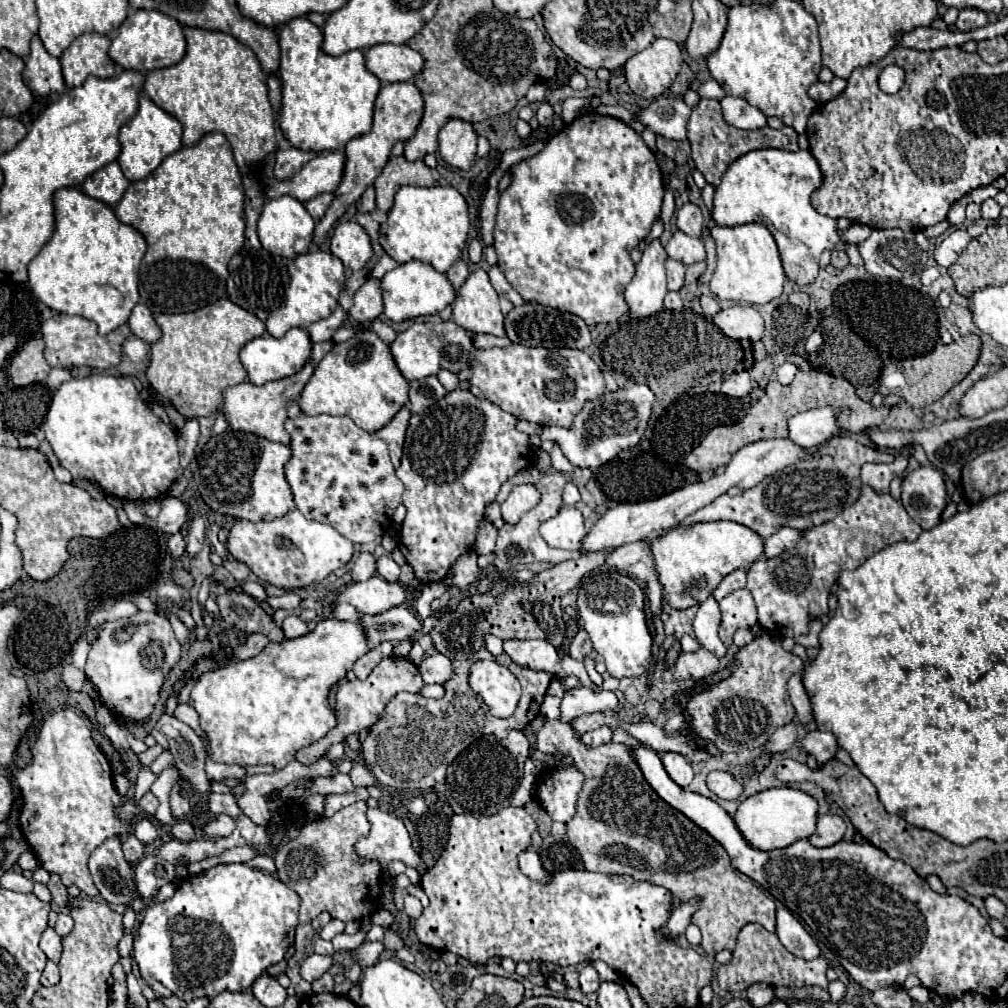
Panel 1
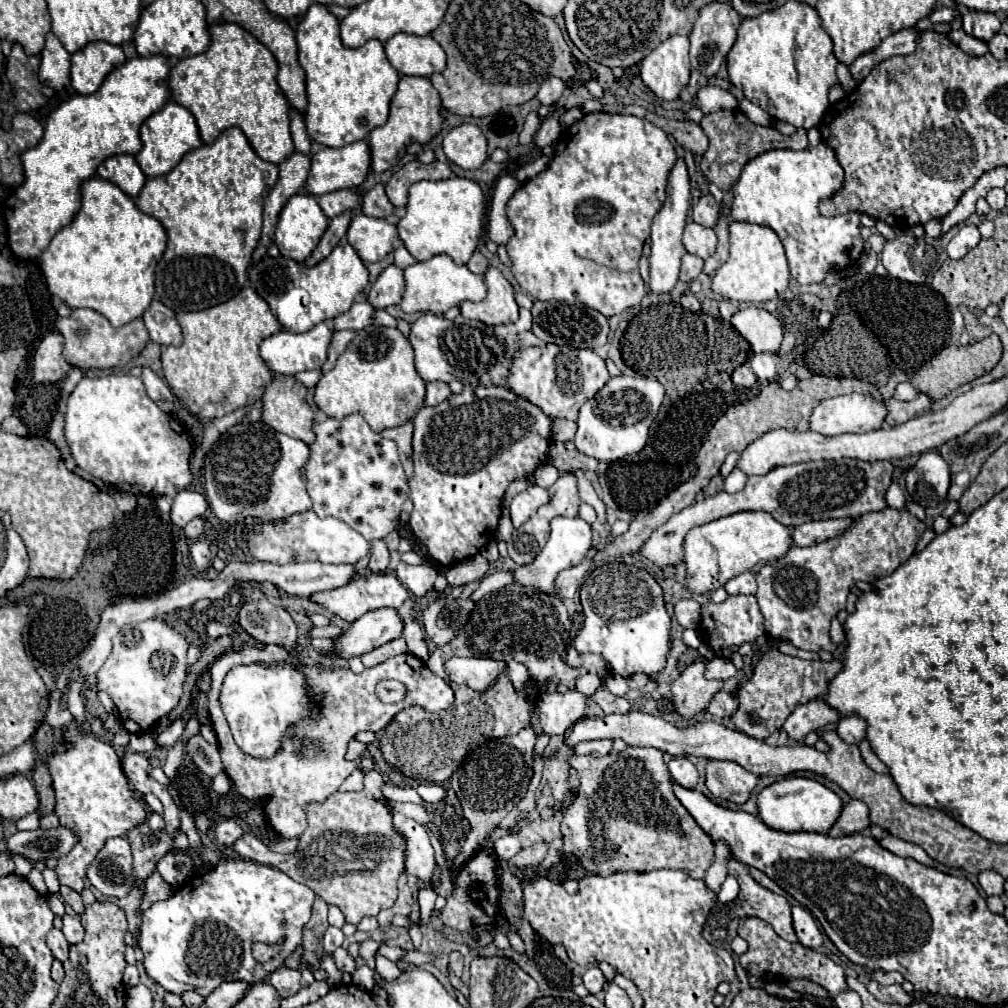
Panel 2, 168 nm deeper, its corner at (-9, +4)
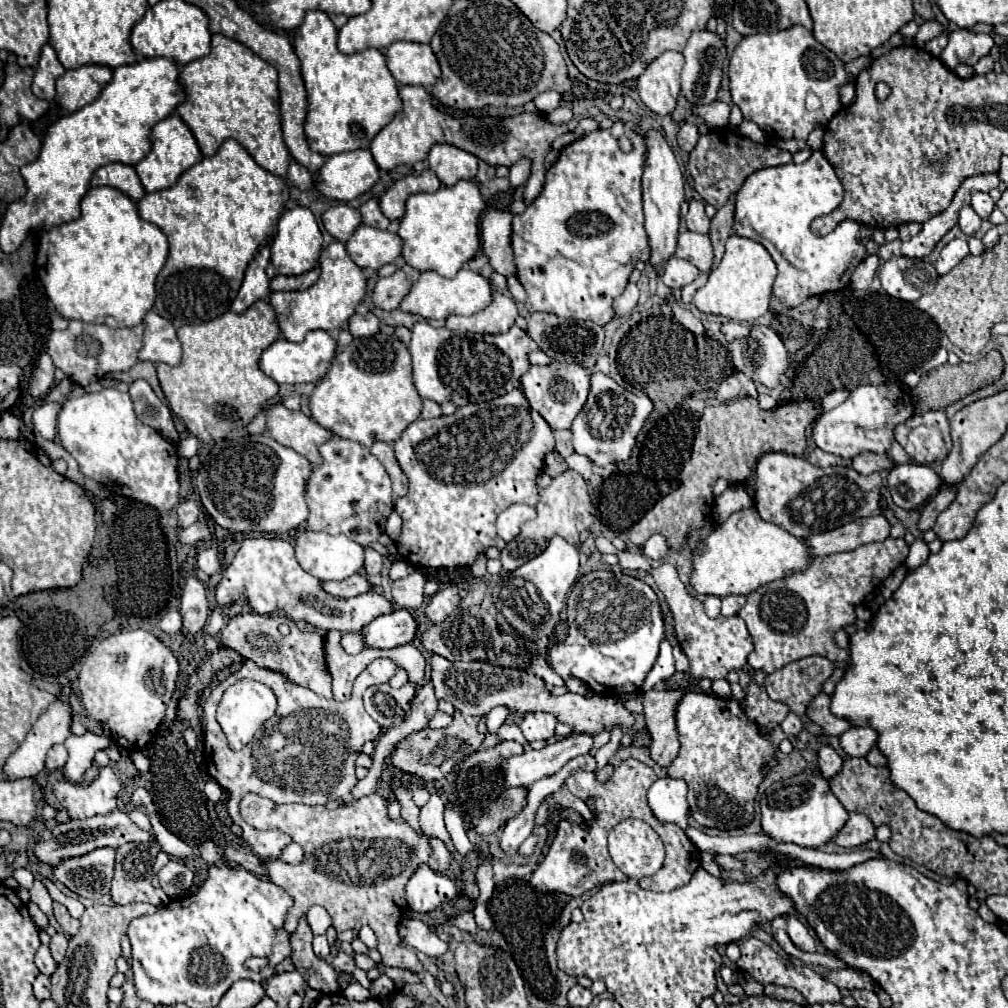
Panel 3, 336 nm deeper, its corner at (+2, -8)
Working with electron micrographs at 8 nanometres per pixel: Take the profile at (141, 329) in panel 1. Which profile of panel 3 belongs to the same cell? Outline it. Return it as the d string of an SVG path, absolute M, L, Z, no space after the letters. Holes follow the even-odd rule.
M153 310L147 312L143 324L145 332L143 348L139 350L139 360L147 360L153 364L165 362L169 366L177 366L181 362L181 344L177 340L175 326Z

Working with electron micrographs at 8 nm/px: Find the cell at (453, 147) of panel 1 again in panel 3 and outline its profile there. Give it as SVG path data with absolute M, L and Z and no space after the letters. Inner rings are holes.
M435 144L427 160L429 168L447 186L457 184L459 180L473 180L477 174L477 158L451 144Z

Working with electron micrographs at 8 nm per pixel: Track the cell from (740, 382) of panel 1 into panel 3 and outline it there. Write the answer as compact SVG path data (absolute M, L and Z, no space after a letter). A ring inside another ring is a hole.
M729 376L727 380L721 382L721 386L719 386L719 390L717 390L717 400L721 400L721 402L735 400L739 392L741 392L741 384L737 382L735 376Z

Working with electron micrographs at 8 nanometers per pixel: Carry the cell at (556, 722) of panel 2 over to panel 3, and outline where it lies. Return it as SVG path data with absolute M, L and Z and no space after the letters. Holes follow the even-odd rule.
M529 712L523 716L523 722L519 724L519 728L523 730L523 734L529 742L553 738L555 726L557 726L557 718L547 712Z

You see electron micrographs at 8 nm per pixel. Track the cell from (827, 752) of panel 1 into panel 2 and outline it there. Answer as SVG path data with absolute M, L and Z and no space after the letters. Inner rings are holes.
M846 716L838 722L838 736L848 744L858 744L866 738L866 720L860 716Z

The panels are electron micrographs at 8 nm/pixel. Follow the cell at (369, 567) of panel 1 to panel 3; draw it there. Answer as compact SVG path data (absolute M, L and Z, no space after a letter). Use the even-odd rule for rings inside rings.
M365 548L365 570L369 576L377 576L381 572L381 564L383 558L379 552L375 552L373 548Z

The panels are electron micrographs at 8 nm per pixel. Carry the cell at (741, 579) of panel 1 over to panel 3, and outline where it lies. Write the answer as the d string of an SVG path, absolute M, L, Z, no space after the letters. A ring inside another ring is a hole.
M725 596L723 598L723 606L721 606L721 614L723 616L733 616L733 614L737 614L741 608L743 608L743 604L745 604L745 596Z

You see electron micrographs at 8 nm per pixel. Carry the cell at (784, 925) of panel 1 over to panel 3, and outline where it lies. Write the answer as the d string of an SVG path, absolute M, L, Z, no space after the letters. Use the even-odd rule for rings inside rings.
M787 918L787 934L789 938L793 940L793 944L803 950L803 952L815 952L817 946L815 946L815 938L811 936L809 928L805 924L801 924L797 918Z

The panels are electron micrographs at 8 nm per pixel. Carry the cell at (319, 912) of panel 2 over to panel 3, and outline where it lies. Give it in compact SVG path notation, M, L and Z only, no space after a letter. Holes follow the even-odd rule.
M301 916L297 930L291 934L291 946L293 946L291 960L293 960L295 968L305 974L309 988L325 992L325 994L337 992L339 990L339 982L337 982L339 976L325 960L317 958L313 954L311 942L313 942L313 932L307 924L307 918Z

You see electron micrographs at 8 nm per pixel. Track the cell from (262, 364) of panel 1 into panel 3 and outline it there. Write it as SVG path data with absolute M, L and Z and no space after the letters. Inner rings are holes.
M313 330L307 338L299 344L287 342L285 338L275 340L267 350L263 350L259 368L277 384L303 384L303 382L317 382L321 380L335 356L335 340L325 330Z

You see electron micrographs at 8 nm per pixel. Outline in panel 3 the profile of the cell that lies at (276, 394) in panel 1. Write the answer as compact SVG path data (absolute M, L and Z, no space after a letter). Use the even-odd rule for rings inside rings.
M275 404L269 410L267 432L279 444L305 456L313 466L321 462L321 456L317 456L317 446L333 436L333 432L321 428L313 418L307 418L303 412L293 412L283 404Z

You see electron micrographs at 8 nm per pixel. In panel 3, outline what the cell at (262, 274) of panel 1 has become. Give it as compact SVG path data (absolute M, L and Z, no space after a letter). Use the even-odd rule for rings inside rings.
M333 242L321 252L321 276L319 280L301 292L271 292L269 304L277 316L277 326L289 342L303 342L311 330L339 330L353 316L355 306L367 292L363 270L349 258L341 242Z

